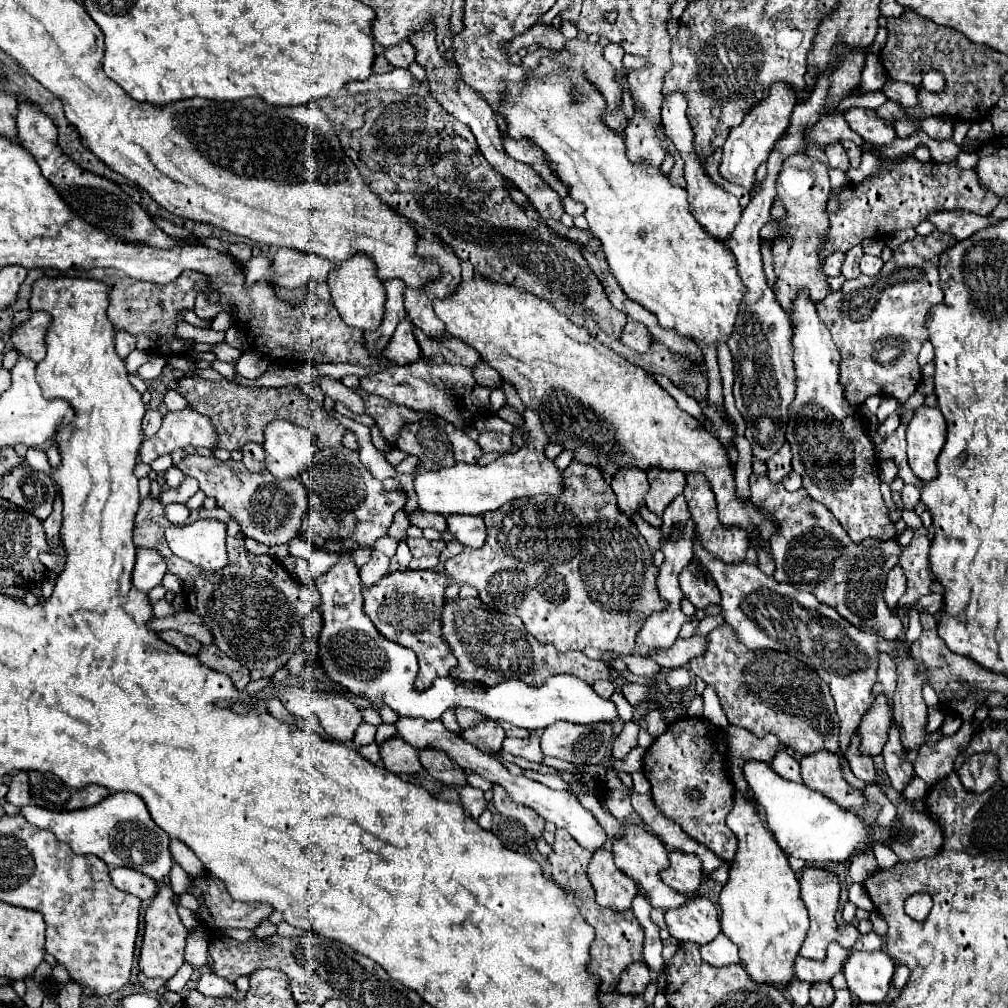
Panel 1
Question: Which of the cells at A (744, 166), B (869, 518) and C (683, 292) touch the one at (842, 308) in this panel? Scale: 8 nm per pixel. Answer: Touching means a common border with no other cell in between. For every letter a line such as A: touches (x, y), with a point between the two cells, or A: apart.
A: apart
B: touches (839, 357)
C: apart

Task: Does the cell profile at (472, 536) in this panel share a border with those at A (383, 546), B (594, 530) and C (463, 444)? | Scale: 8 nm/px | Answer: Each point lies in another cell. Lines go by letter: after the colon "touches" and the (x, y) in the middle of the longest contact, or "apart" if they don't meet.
A: apart
B: touches (485, 536)
C: apart

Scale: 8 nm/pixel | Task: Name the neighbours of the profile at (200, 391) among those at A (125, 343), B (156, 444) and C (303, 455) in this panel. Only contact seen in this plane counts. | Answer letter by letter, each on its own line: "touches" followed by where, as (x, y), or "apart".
A: apart
B: touches (209, 420)
C: touches (292, 423)

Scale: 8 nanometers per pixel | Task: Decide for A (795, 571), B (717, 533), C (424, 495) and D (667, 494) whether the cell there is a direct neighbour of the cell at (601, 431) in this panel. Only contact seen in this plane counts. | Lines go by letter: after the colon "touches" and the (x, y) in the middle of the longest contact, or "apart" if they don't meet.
A: touches (765, 515)
B: touches (716, 502)
C: touches (539, 420)
D: touches (667, 469)

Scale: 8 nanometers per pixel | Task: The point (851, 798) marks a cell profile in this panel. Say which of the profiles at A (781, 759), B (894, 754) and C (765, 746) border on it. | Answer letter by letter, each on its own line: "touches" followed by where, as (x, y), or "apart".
A: touches (799, 772)
B: apart
C: apart

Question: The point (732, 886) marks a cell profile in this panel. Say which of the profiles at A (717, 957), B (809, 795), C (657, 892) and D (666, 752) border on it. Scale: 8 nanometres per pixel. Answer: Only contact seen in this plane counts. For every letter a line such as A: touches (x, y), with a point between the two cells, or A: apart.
A: touches (735, 944)
B: touches (768, 828)
C: apart
D: touches (730, 828)

